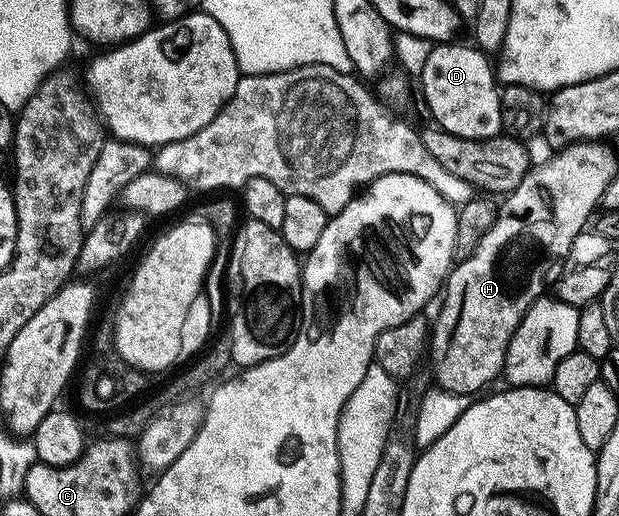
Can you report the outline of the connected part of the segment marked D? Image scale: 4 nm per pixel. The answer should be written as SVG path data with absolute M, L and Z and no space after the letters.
M434 43L419 75L425 104L433 115L432 123L464 140L489 140L502 135L501 93L490 57L472 43L441 43Z

